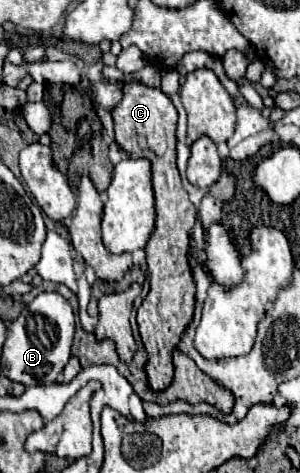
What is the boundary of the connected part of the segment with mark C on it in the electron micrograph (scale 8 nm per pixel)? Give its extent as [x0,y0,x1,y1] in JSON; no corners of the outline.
[111,81,197,391]

